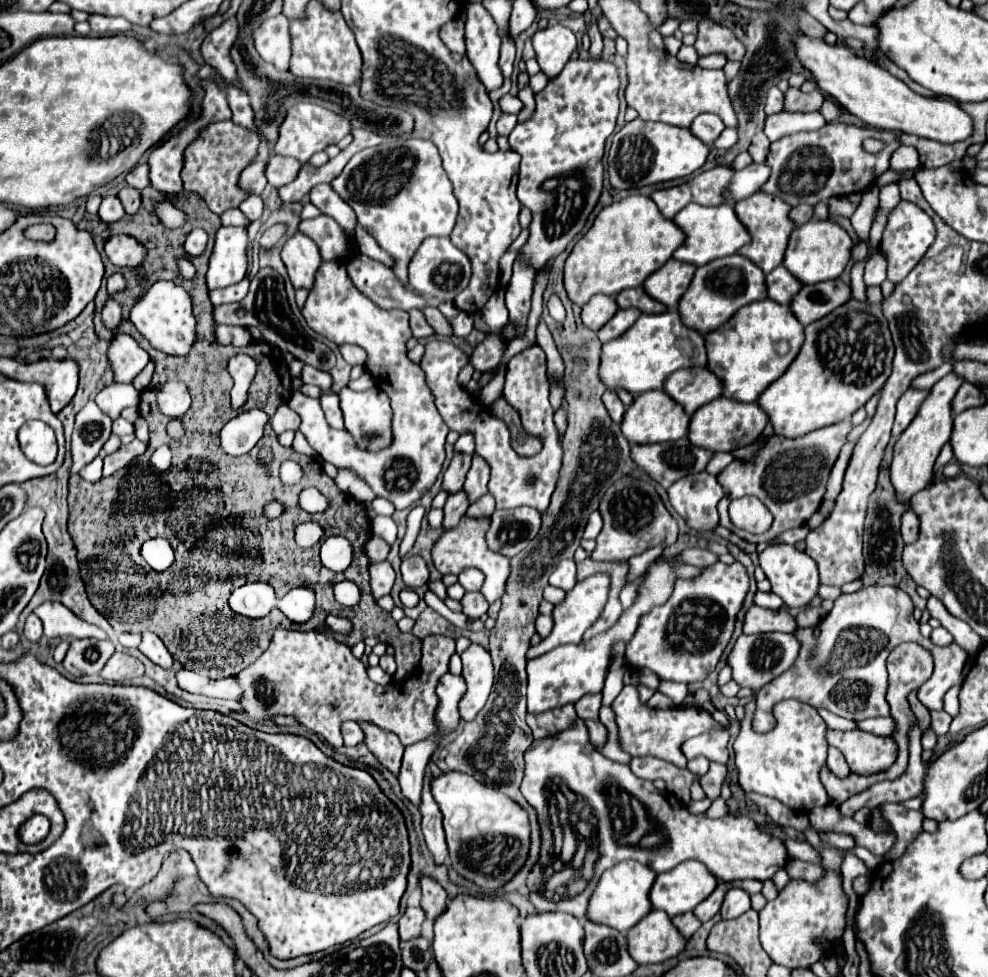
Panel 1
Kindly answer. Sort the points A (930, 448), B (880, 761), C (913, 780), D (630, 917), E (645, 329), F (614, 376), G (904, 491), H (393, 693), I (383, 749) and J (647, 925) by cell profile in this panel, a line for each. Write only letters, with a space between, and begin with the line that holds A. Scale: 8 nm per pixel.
A G
B
C
D
E F
H
I
J

